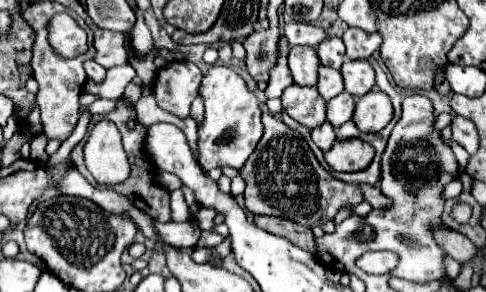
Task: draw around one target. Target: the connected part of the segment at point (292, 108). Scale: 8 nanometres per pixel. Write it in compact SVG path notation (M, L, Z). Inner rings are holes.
M291 84L289 88L285 88L281 100L287 114L307 128L317 128L327 118L325 100L321 98L315 86Z

